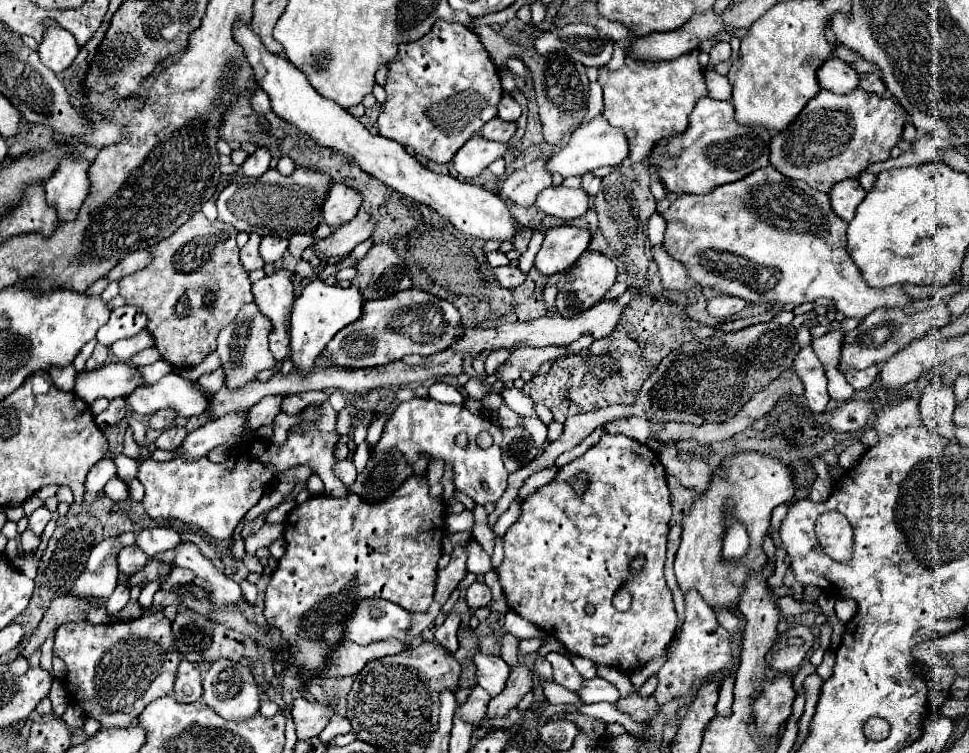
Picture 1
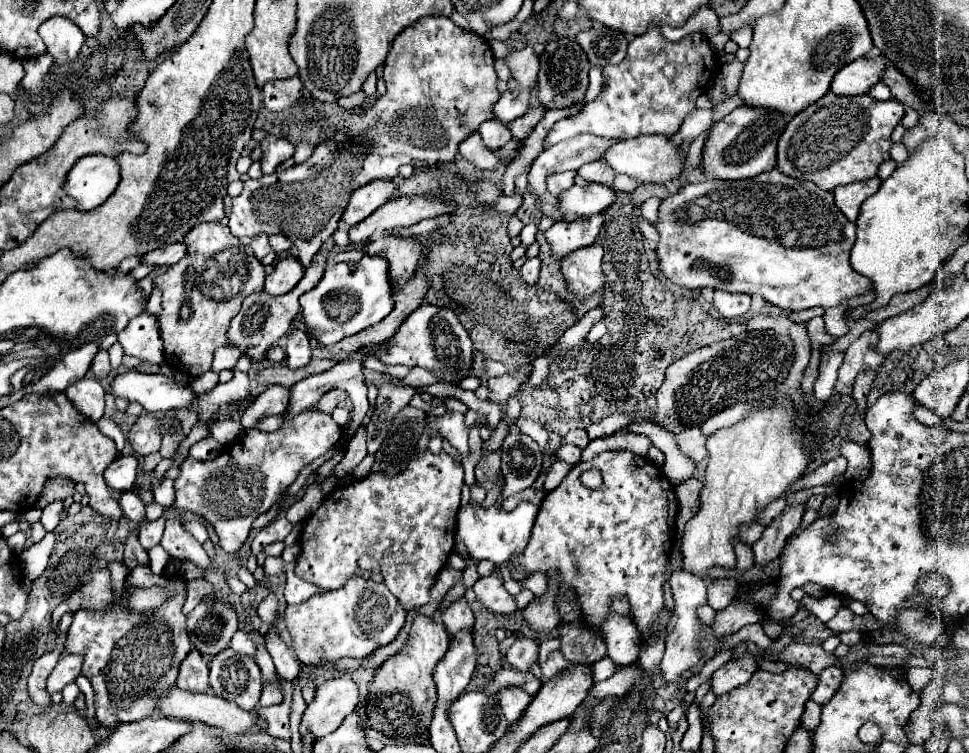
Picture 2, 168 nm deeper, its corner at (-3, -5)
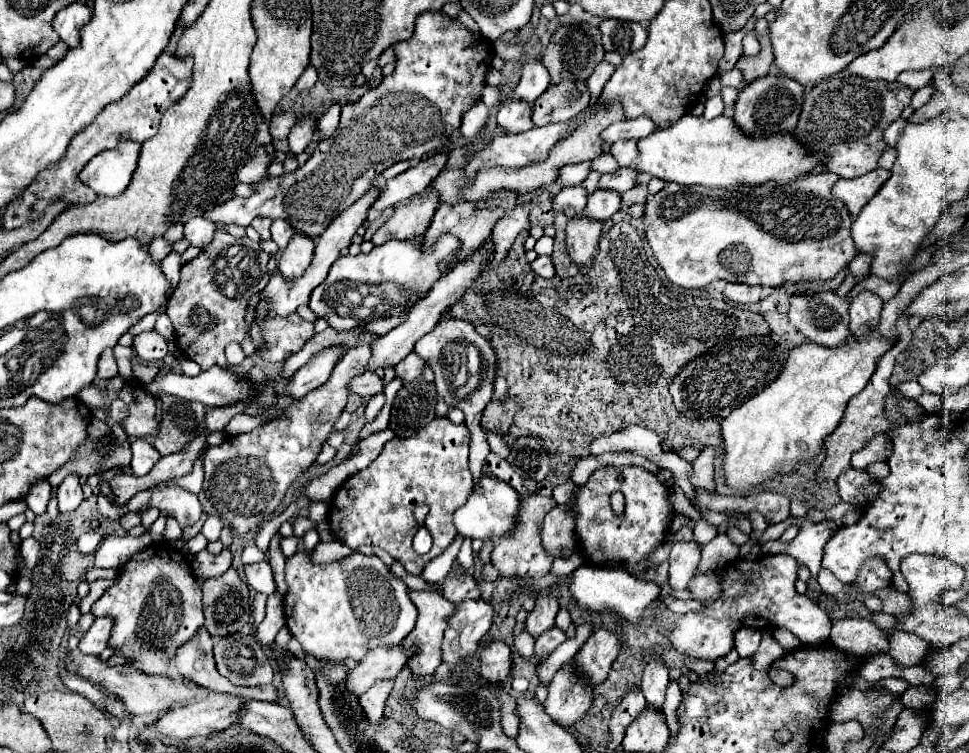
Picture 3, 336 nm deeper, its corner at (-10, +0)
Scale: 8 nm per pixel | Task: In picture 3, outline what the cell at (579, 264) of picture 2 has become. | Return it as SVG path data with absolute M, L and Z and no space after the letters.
M575 215L569 219L567 225L567 253L577 265L591 265L593 259L599 253L599 237L601 237L603 223L593 223L589 219L581 219L581 215Z

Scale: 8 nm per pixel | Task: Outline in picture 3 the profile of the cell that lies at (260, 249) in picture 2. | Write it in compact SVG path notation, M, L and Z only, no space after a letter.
M255 219L251 225L257 229L261 241L269 241L271 239L271 231L269 231L271 229L271 219Z

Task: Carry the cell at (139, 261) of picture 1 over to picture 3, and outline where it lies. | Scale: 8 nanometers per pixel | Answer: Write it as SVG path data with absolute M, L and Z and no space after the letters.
M197 217L197 219L191 219L189 223L185 223L183 239L191 247L205 247L213 239L215 229L217 229L217 225L213 221L209 221L205 217Z

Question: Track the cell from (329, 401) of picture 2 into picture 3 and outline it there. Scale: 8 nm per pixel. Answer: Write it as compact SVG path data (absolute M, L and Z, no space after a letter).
M369 373L369 375L357 375L357 379L353 379L349 383L349 393L351 395L359 395L359 397L373 397L377 393L383 391L383 381L375 375L375 373Z

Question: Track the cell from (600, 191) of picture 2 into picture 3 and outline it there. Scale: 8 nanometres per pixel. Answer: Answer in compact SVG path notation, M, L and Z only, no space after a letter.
M621 167L617 173L613 175L601 175L599 179L599 189L609 189L609 191L617 191L617 193L625 193L627 189L635 187L635 179L637 179L637 171L633 171L631 167Z

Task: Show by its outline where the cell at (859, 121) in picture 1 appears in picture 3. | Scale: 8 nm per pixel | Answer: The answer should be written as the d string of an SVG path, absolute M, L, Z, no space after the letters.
M851 75L827 79L805 95L803 111L793 137L807 149L809 155L819 155L825 173L835 173L843 179L861 177L877 169L877 161L887 147L883 131L911 103L911 97L913 89L897 81L867 81Z

